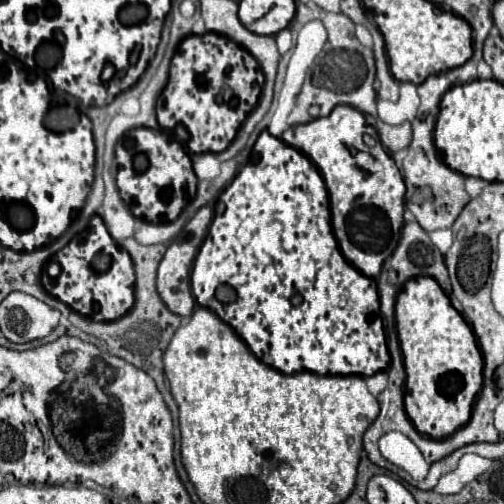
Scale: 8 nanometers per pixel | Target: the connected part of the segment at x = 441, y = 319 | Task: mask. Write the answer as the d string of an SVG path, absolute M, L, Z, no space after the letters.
M415 277L403 285L397 297L395 317L397 317L397 335L407 371L405 411L419 433L429 435L433 439L443 439L469 421L473 401L483 385L483 359L475 343L475 335L471 327L463 321L463 317L451 307L449 297L443 293L443 289L437 285L433 277Z

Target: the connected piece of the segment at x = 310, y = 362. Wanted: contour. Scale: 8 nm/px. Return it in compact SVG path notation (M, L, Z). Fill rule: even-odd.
M263 131L253 145L251 157L247 165L239 171L239 175L231 181L231 185L219 195L219 201L225 205L225 211L217 215L211 223L211 229L197 253L193 273L191 273L191 289L195 295L195 301L201 307L211 309L217 313L221 321L231 325L231 329L247 343L247 347L257 355L259 361L265 361L265 365L281 371L281 373L299 373L299 371L311 371L317 375L361 375L371 377L375 373L381 373L389 367L389 351L385 343L381 313L379 313L379 295L377 295L377 283L369 277L365 277L361 271L353 269L351 263L345 261L345 257L339 251L339 245L331 231L331 213L329 213L329 195L323 183L321 173L311 163L307 155L293 149L285 141L269 135Z

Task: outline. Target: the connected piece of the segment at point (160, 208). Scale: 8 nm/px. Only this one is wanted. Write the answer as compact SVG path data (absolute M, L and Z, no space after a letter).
M131 129L127 131L115 149L117 155L117 187L129 207L129 211L149 223L175 221L185 203L195 195L197 179L191 167L191 159L183 145L173 141L161 129Z

